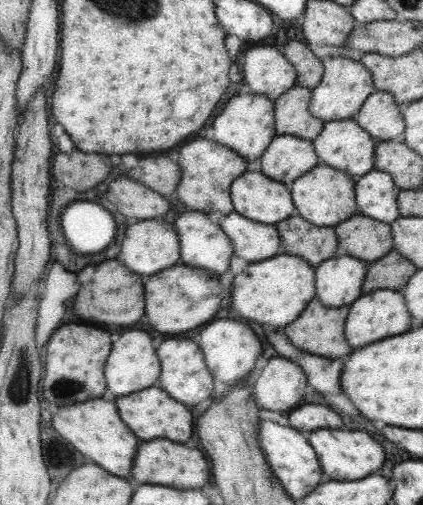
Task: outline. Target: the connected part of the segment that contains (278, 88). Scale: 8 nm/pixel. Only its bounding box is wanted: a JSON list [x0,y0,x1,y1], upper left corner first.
[242,47,296,101]

